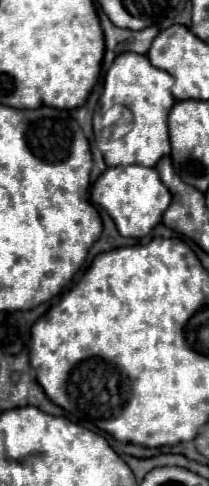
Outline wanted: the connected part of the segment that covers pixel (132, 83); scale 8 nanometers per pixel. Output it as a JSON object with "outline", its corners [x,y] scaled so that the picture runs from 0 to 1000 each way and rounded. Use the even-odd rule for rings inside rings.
{"outline":[[[589,107],[541,123],[541,132],[502,156],[493,193],[483,193],[474,222],[464,222],[455,247],[445,247],[464,300],[493,313],[512,342],[579,342],[579,337],[742,342],[780,321],[809,321],[818,300],[809,300],[809,272],[799,272],[799,235],[837,210],[837,202],[818,193],[818,177],[828,177],[828,156],[799,152],[789,144],[742,140],[713,128],[713,119],[684,111]],[[550,214],[589,214],[636,230],[636,267],[608,280],[589,280],[579,288],[483,292],[474,288],[474,272],[483,272],[474,247],[483,247],[493,230],[512,230]]]}

